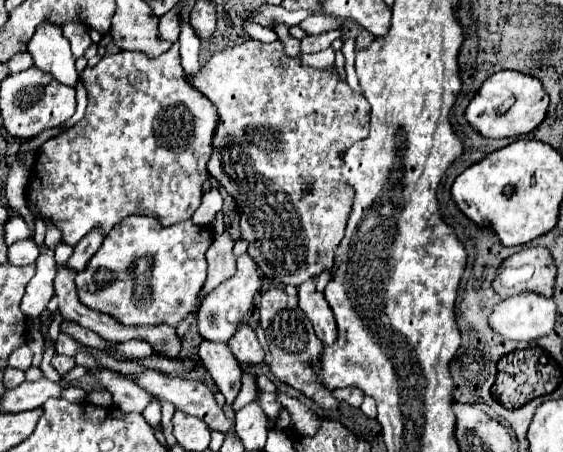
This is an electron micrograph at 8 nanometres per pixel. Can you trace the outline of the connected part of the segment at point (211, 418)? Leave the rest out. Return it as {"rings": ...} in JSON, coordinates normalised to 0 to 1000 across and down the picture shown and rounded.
{"rings":[[[261,819],[261,823],[247,827],[243,850],[247,850],[254,863],[265,863],[265,872],[282,876],[282,881],[290,881],[290,885],[300,885],[318,912],[329,912],[329,916],[336,916],[336,920],[357,925],[357,929],[371,942],[371,951],[385,951],[385,956],[393,956],[396,965],[403,965],[403,960],[414,956],[414,934],[396,916],[393,898],[382,889],[378,867],[368,858],[368,850],[361,850],[361,845],[353,845],[353,841],[339,841],[339,836],[290,832],[290,827],[275,823],[275,819]]]}

